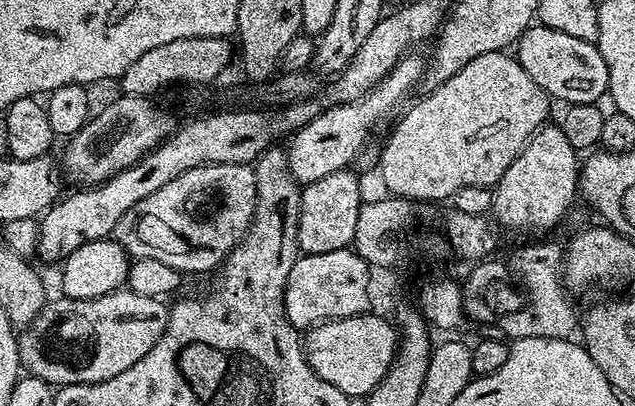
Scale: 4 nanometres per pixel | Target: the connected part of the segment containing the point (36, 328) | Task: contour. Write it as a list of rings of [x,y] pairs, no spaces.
[[[126,287],[97,299],[73,299],[62,295],[56,297],[56,301],[48,300],[31,324],[18,334],[20,366],[46,385],[92,385],[98,381],[113,379],[113,375],[129,371],[129,367],[133,367],[137,359],[145,359],[145,355],[153,351],[157,339],[165,335],[169,309],[160,298],[137,295]]]

